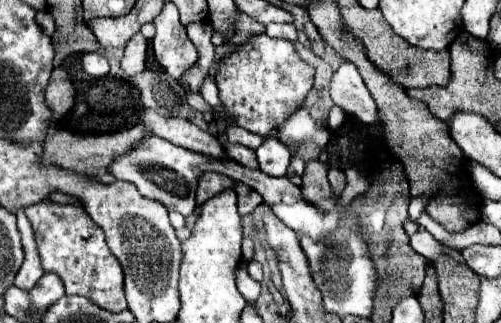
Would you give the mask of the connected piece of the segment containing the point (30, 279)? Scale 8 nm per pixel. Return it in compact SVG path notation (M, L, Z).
M22 208L16 212L16 216L18 216L18 230L22 234L24 254L26 254L26 260L20 268L20 272L16 274L16 286L22 290L30 290L40 280L44 270L40 264L40 256L38 256L38 248L36 248L36 240L34 240L34 232L32 232L28 216L24 214Z

